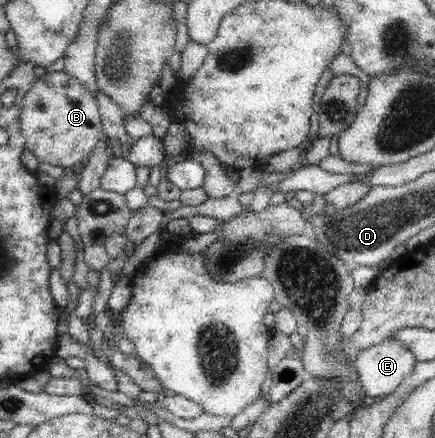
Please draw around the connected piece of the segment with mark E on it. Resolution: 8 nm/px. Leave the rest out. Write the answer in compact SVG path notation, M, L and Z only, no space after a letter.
M388 339L367 347L353 361L357 383L371 401L394 393L410 377L414 366L411 351Z

